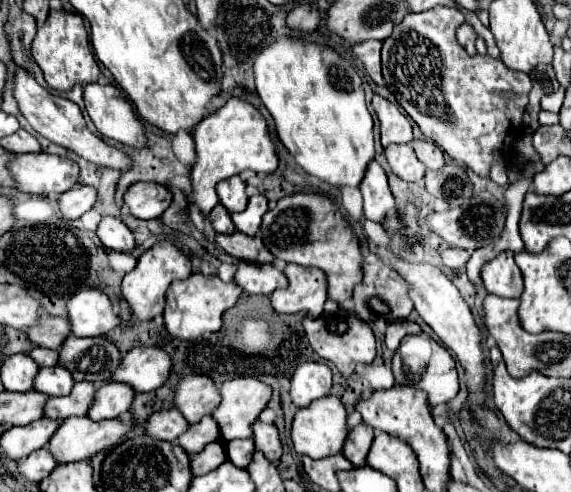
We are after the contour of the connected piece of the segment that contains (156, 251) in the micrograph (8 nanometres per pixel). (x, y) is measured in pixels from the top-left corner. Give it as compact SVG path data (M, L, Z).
M159 241L151 249L147 249L139 257L135 269L125 275L125 279L121 283L121 293L123 293L123 299L129 303L129 307L133 311L133 317L137 321L151 321L151 319L155 319L163 313L165 291L169 289L169 285L177 279L183 281L189 275L191 275L191 261L177 247L173 247L171 243Z

